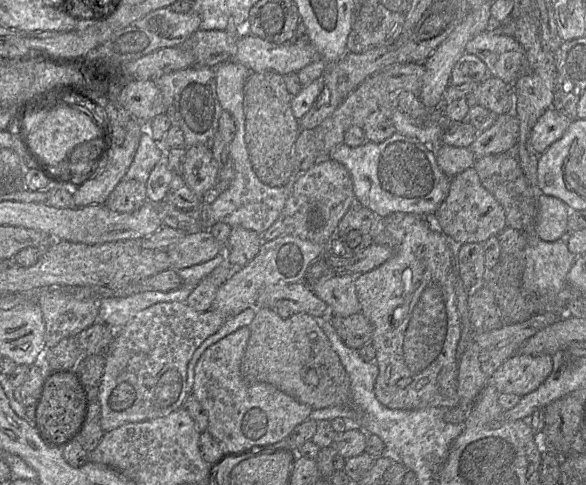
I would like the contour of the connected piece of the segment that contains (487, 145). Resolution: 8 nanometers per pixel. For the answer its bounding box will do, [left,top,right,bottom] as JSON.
[469,114,519,158]

